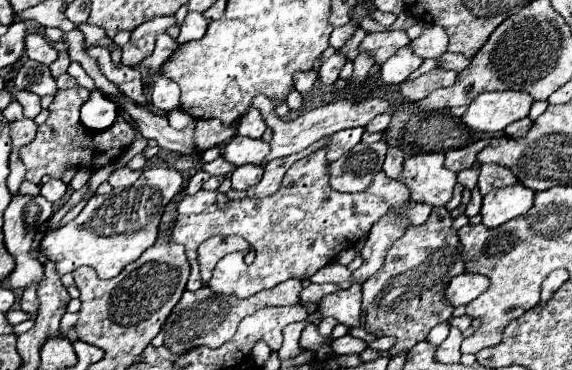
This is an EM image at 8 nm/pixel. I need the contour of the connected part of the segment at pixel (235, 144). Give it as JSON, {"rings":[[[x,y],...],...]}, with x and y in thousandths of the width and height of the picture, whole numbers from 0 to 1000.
{"rings":[[[409,368],[392,395],[392,427],[406,438],[409,449],[423,443],[458,443],[462,422],[472,411],[472,395],[458,378],[430,373],[430,368]]]}

